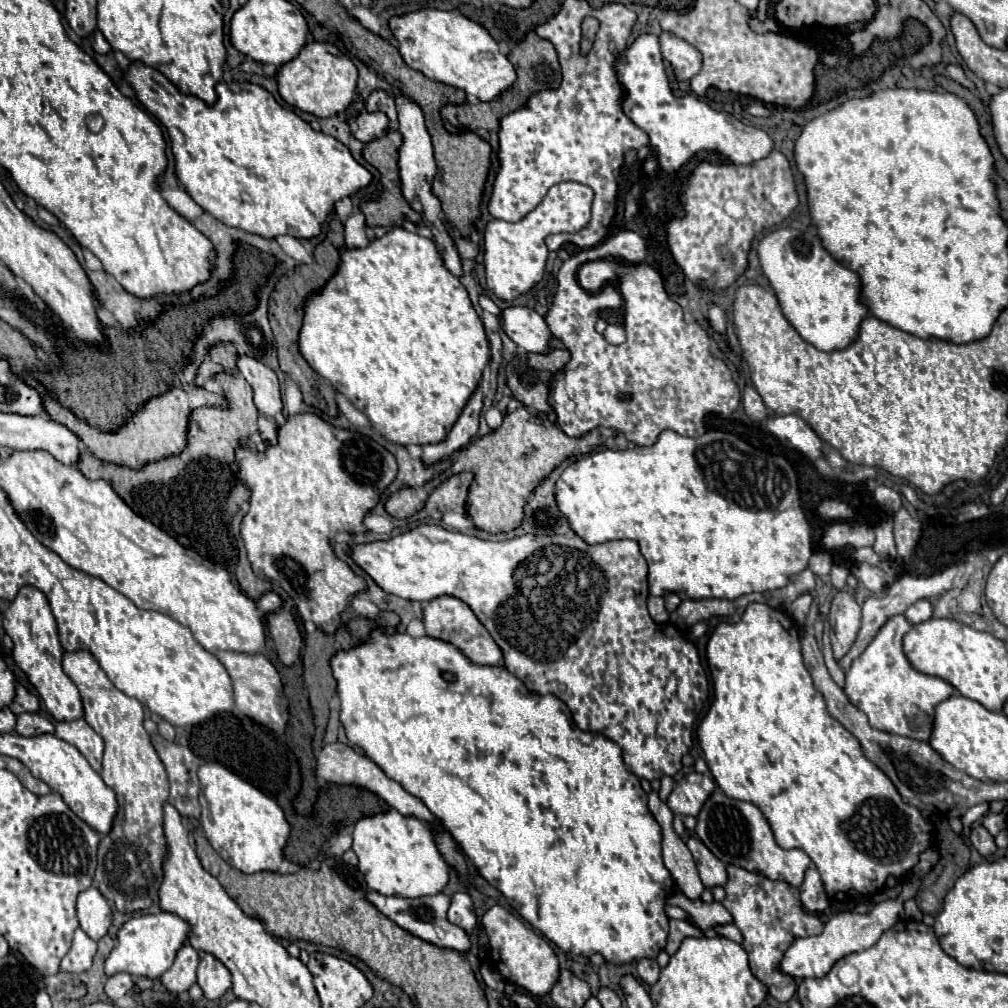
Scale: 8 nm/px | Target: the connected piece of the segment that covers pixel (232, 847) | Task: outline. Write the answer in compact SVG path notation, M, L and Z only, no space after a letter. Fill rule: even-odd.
M218 762L200 766L198 778L202 784L200 822L212 848L218 848L218 854L244 874L278 872L290 836L290 824L286 822L282 808Z

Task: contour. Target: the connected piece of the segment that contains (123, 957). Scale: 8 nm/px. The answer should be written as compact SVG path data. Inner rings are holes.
M158 912L158 914L136 914L128 918L122 928L118 930L118 946L112 948L104 962L106 976L114 976L118 972L126 972L138 978L160 978L176 958L176 952L186 942L188 936L188 922L176 914Z

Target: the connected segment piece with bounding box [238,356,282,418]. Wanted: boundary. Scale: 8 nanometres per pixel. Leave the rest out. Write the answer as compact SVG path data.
M248 356L238 358L238 370L246 378L246 382L252 386L254 404L258 406L260 414L266 414L270 418L280 414L282 412L282 392L280 392L278 376L270 368L264 368L264 364Z

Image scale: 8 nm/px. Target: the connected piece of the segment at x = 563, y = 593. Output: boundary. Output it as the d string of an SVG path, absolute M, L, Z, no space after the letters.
M422 524L416 530L400 534L392 540L380 540L380 542L354 546L352 558L388 594L394 594L394 596L400 596L406 600L416 600L416 602L430 602L430 600L440 598L440 596L456 596L458 600L468 604L472 608L472 612L476 614L476 618L490 632L494 642L502 648L506 670L512 672L516 678L524 680L524 684L528 684L528 688L532 688L532 692L554 694L556 698L564 700L564 704L568 704L572 718L576 720L580 730L590 730L590 732L602 734L608 740L614 740L622 748L626 768L632 774L636 774L638 778L654 780L654 778L662 778L662 776L674 776L682 768L682 756L692 748L694 722L708 700L708 678L706 678L706 672L702 668L698 648L696 648L696 644L688 642L686 632L680 630L678 626L674 626L672 622L658 624L650 618L648 608L646 608L648 566L646 566L646 560L638 548L638 542L612 540L612 542L592 546L592 544L586 544L576 534L572 534L572 536L532 536L532 534L526 534L526 536L514 538L514 540L486 542L486 540L478 540L478 538L462 534L462 532L450 532L450 530L440 528L436 524Z

